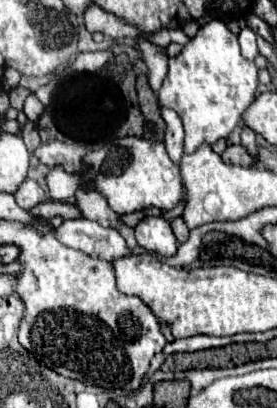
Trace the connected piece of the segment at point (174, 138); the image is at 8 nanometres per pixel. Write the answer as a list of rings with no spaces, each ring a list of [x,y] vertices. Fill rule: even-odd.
[[[161,106],[161,116],[167,124],[167,130],[165,130],[167,154],[175,162],[175,166],[179,166],[181,156],[183,156],[183,124],[181,124],[181,118],[171,108],[165,108],[165,106]]]

